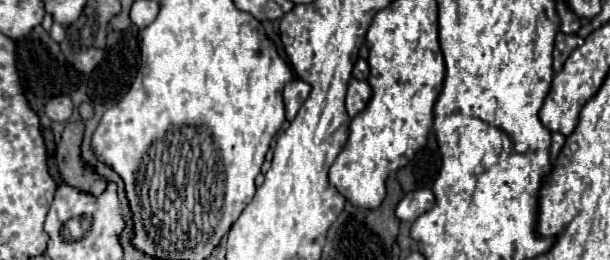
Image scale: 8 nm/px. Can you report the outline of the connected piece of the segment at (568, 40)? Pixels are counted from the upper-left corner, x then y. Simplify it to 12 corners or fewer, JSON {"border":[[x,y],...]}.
{"border":[[557,33],[553,71],[561,71],[565,59],[583,43],[579,35]]}

